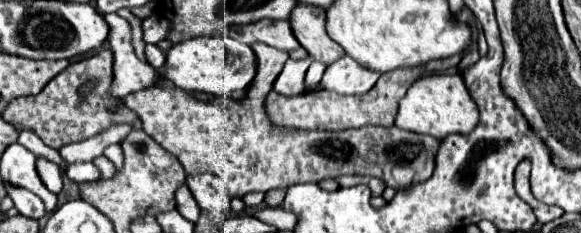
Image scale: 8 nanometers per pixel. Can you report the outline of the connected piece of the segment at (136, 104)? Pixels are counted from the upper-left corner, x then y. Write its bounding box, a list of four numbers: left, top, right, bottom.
[124,44,440,196]

